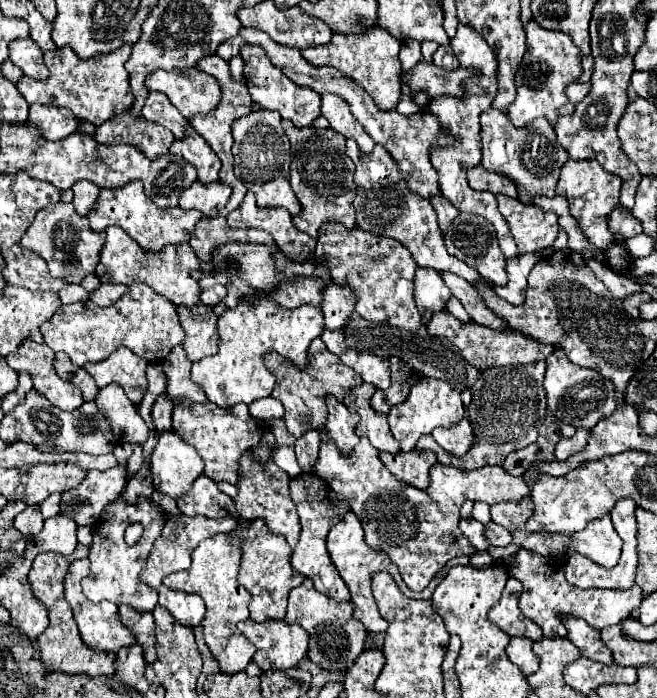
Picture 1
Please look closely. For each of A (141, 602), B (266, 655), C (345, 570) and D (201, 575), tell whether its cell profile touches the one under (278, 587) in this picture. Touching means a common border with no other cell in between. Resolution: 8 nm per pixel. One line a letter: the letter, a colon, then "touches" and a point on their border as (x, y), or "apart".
A: apart
B: touches (264, 620)
C: apart
D: touches (241, 585)

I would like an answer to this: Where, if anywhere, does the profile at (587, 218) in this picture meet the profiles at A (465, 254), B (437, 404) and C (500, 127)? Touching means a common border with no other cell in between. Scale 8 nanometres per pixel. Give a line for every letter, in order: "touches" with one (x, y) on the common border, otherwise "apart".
A: apart
B: apart
C: touches (559, 175)

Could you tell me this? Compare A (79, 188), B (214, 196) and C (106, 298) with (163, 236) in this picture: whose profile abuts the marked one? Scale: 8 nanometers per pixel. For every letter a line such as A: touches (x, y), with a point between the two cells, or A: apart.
A: touches (95, 202)
B: touches (191, 208)
C: apart

